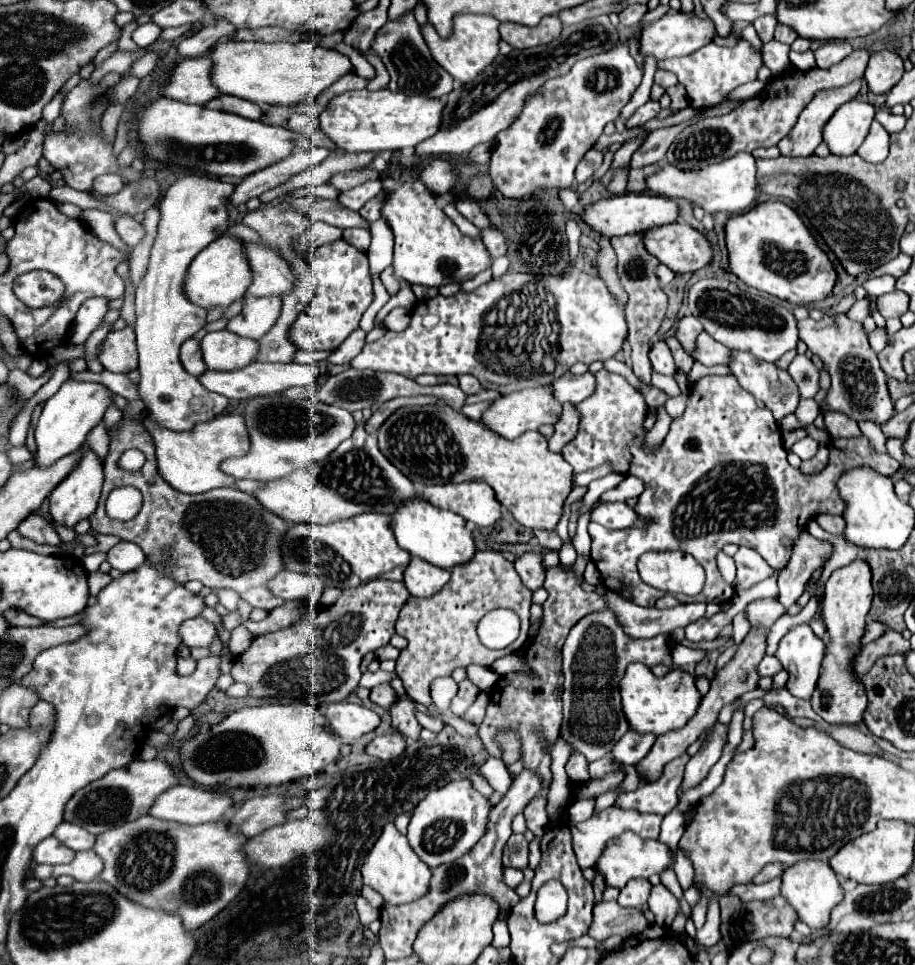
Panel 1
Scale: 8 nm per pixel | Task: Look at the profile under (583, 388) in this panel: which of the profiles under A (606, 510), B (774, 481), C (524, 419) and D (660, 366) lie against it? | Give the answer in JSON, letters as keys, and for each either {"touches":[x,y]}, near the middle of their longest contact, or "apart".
{"A":"apart","B":{"touches":[592,393]},"C":{"touches":[553,396]},"D":"apart"}

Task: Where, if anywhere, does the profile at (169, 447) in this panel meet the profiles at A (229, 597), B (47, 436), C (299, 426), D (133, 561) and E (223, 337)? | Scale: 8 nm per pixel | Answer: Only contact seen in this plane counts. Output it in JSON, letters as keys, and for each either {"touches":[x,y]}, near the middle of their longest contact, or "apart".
{"A":"apart","B":"apart","C":{"touches":[239,456]},"D":"apart","E":"apart"}

